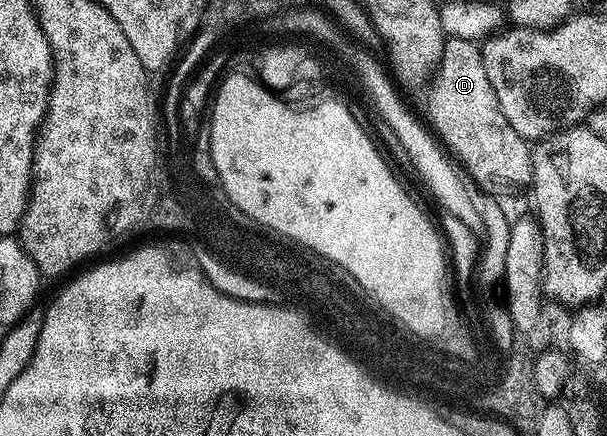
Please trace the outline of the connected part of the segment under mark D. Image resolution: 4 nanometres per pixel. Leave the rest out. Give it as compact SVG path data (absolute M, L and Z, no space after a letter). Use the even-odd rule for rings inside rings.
M446 38L441 63L428 91L428 126L447 148L448 154L460 164L464 174L470 180L474 179L473 183L478 188L500 196L524 192L532 184L533 153L530 144L519 137L511 125L507 125L507 117L503 117L499 109L495 89L491 89L491 81L487 81L487 69L483 69L481 49L476 42Z

